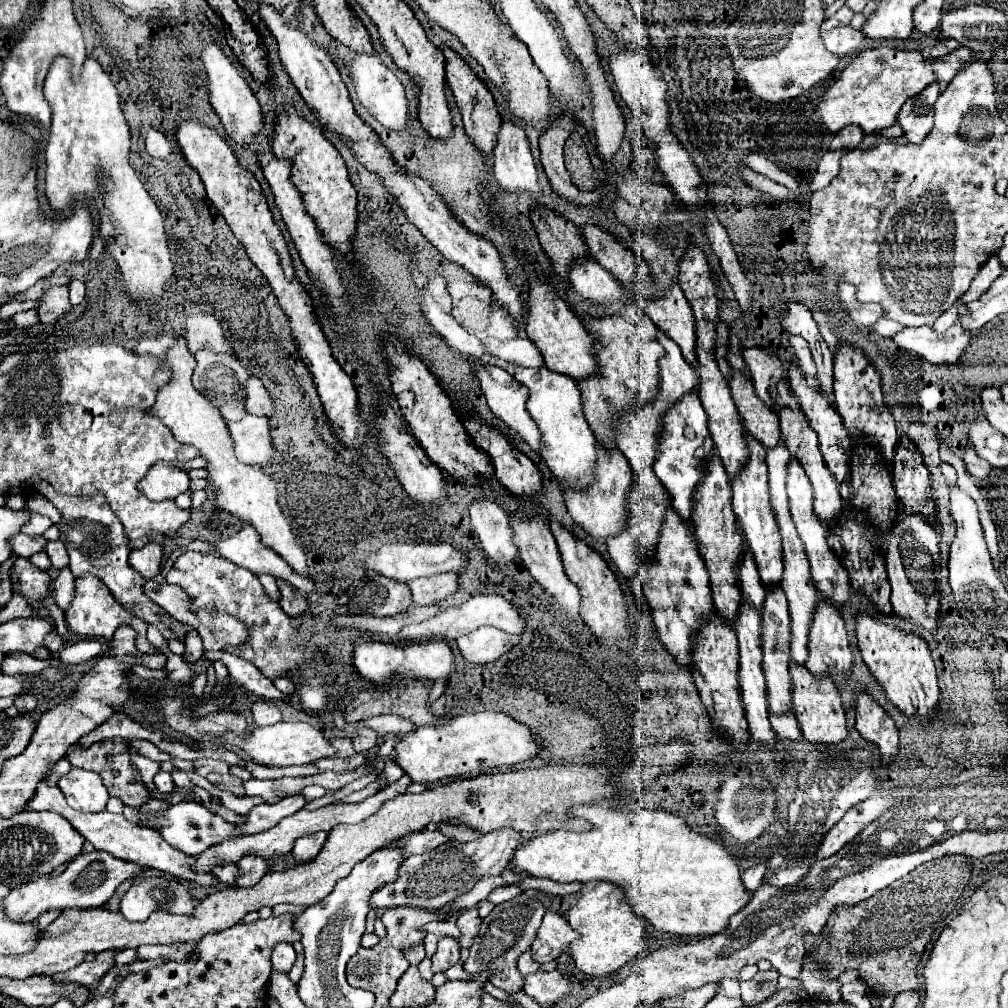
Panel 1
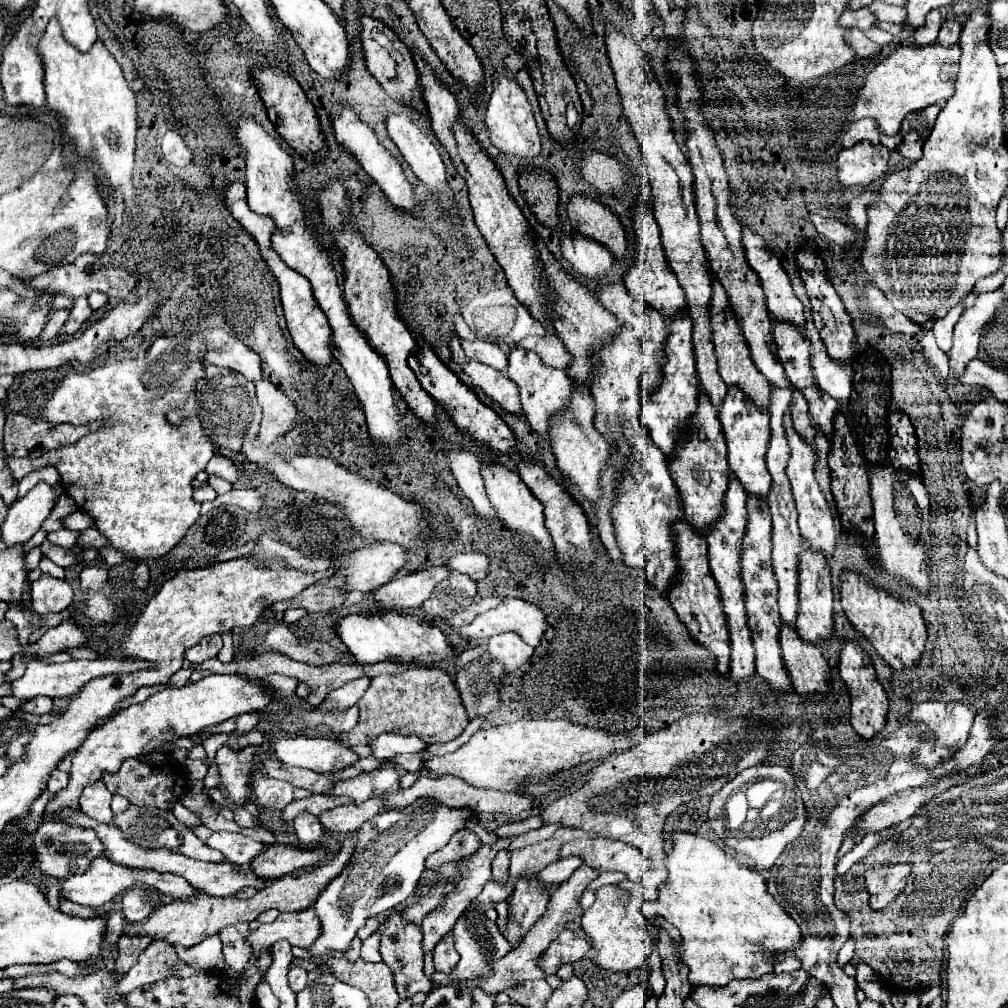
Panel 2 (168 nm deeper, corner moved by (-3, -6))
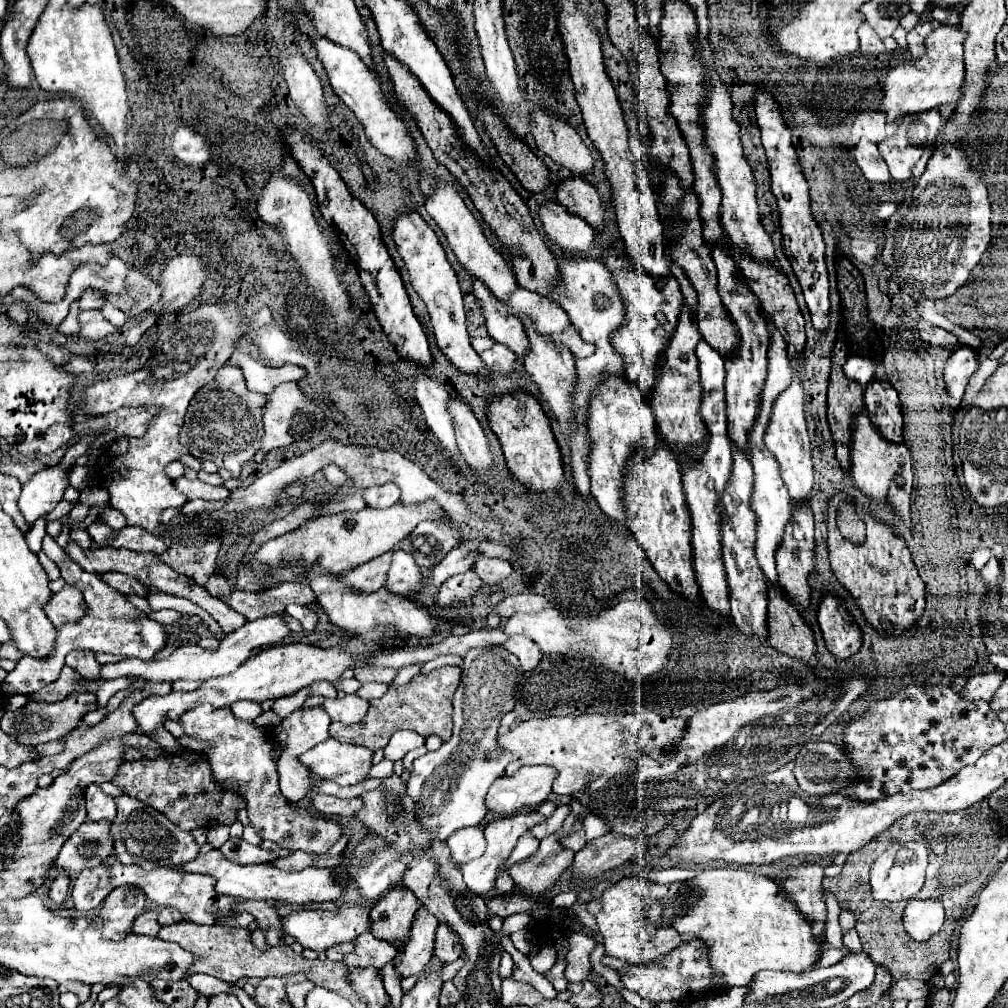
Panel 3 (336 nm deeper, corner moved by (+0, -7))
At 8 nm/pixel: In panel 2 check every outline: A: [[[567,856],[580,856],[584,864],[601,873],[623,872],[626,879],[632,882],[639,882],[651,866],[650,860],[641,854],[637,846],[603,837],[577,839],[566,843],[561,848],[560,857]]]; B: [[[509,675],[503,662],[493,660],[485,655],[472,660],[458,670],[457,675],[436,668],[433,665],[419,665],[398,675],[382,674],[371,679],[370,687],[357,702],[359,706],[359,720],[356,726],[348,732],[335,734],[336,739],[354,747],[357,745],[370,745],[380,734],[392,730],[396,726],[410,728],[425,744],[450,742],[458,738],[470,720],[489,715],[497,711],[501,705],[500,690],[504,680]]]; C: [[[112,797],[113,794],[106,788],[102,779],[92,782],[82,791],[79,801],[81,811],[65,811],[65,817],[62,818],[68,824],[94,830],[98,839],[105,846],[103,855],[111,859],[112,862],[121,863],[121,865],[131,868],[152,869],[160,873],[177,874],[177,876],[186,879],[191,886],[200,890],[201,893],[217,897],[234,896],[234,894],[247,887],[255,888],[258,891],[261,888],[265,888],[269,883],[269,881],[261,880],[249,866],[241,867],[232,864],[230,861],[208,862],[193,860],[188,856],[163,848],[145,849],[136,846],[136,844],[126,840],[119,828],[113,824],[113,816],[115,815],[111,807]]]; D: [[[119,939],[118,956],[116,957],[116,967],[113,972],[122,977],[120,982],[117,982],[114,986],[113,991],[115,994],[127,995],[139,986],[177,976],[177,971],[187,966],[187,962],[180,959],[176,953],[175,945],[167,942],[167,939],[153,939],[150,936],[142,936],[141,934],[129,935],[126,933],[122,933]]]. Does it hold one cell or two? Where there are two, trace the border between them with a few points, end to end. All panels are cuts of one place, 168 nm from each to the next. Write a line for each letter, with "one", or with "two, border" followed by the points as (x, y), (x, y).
A: one
B: two, border (455, 675), (456, 689), (469, 720)
C: two, border (80, 811), (100, 822), (112, 823)
D: two, border (153, 939), (137, 958), (122, 976)

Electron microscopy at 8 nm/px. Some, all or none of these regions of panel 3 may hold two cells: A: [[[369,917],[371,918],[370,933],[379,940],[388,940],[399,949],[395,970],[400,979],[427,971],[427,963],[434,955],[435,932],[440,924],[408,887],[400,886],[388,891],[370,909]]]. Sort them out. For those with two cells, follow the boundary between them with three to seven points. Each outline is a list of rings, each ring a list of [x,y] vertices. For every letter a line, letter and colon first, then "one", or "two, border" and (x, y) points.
A: two, border (422, 906), (415, 912), (406, 942), (399, 952)

